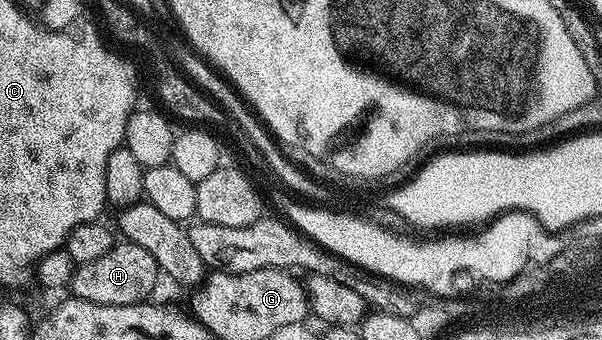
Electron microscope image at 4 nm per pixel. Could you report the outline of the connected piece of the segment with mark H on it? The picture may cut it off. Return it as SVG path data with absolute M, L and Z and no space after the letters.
M119 241L108 254L76 266L69 291L72 296L94 305L131 306L146 302L160 277L159 266L147 249L135 243Z

